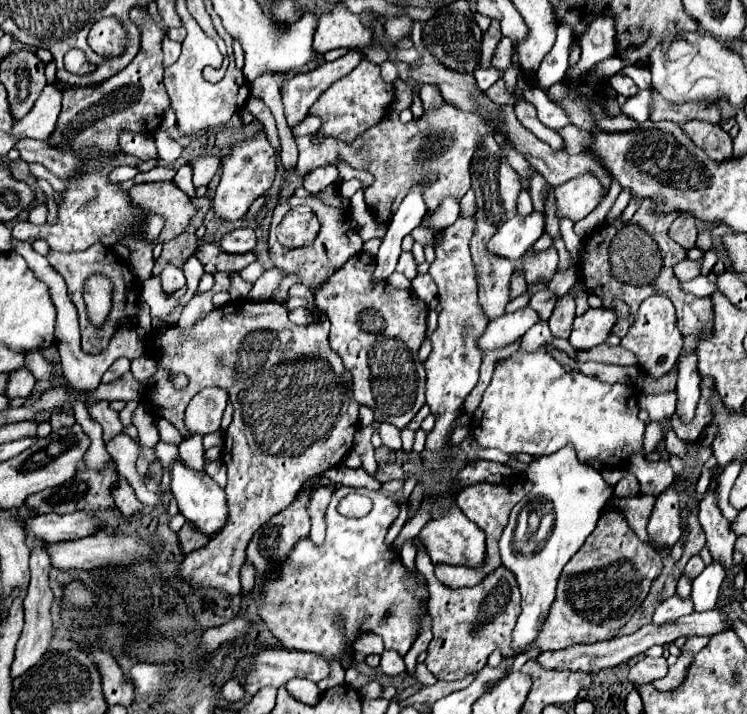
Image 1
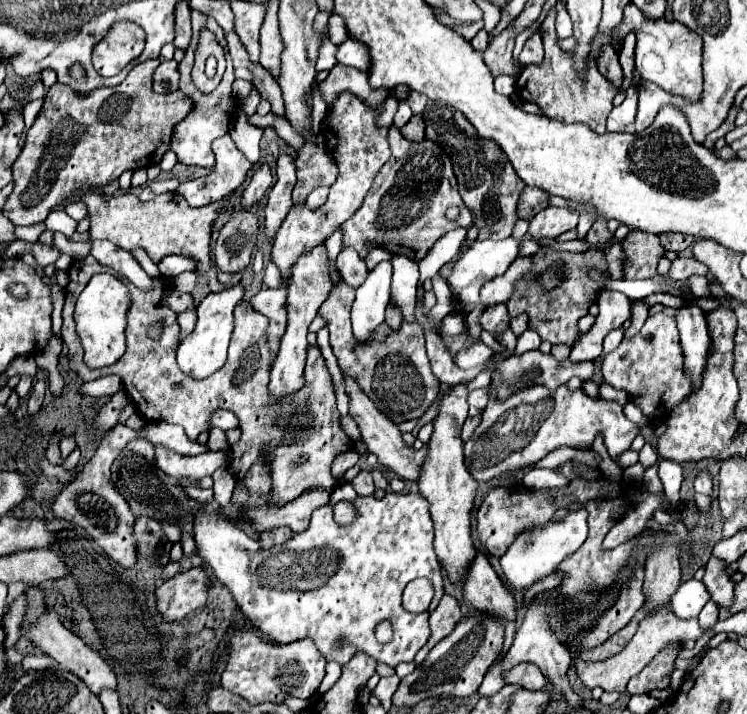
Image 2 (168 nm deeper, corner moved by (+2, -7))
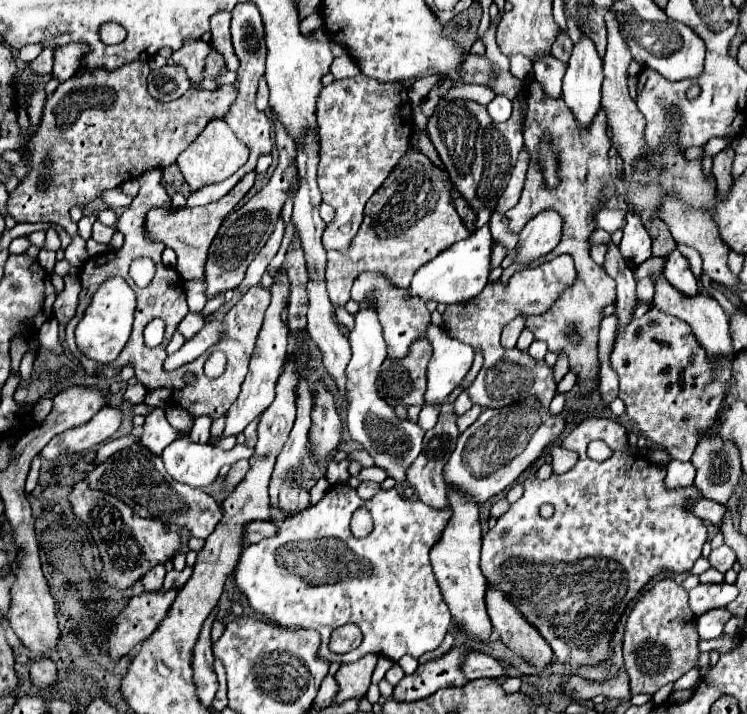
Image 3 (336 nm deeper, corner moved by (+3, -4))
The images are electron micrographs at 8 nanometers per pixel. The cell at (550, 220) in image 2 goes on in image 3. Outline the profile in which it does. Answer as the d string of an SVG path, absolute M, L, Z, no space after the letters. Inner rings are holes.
M540 212L520 232L514 262L532 264L552 252L562 236L562 218L556 212Z

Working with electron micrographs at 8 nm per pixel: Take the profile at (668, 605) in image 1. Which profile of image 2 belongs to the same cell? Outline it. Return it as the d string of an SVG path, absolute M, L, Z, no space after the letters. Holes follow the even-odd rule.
M697 579L683 581L675 595L671 597L671 611L681 617L681 619L691 619L697 617L703 605L709 601L709 593L705 585Z

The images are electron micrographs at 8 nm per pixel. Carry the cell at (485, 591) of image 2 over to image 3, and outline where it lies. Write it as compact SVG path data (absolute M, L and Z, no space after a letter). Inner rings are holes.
M488 590L486 592L486 606L488 616L492 620L496 636L518 656L522 656L528 664L536 668L546 668L552 662L552 650L548 648L546 640L538 634L534 626L530 626L516 606L502 596L502 592Z

